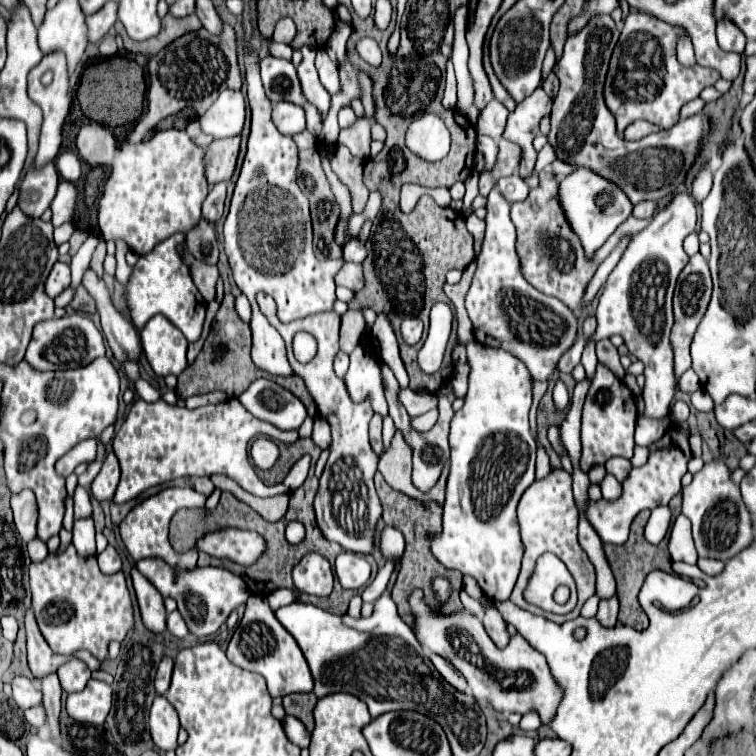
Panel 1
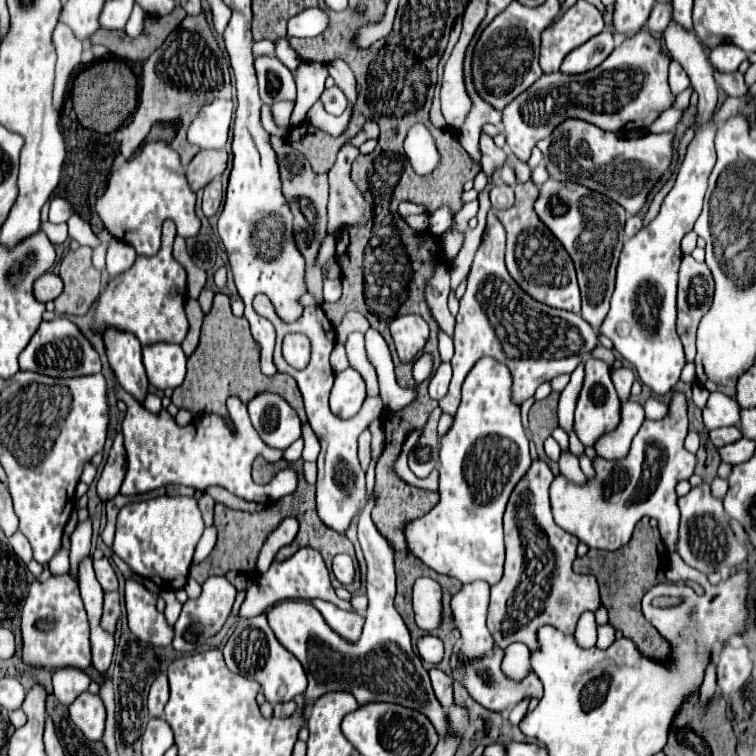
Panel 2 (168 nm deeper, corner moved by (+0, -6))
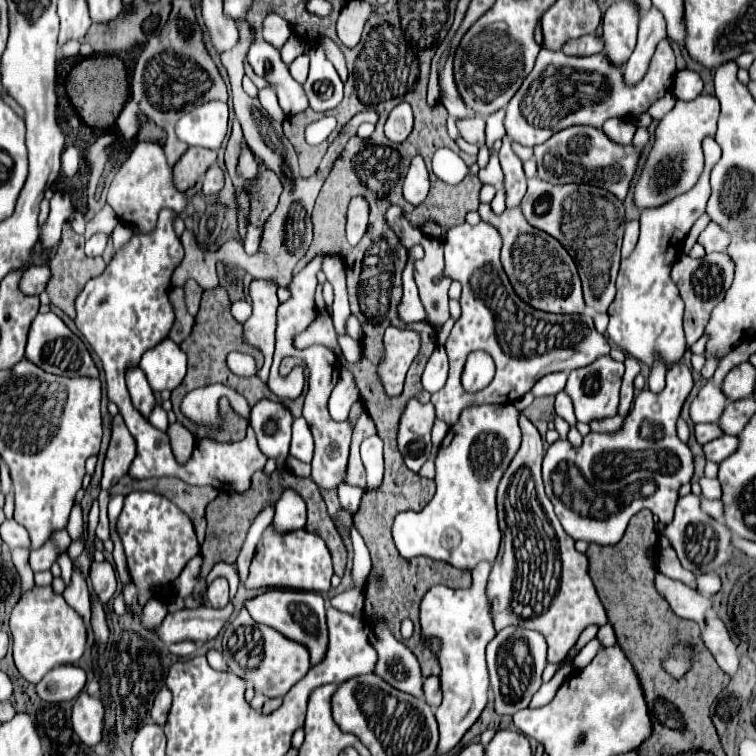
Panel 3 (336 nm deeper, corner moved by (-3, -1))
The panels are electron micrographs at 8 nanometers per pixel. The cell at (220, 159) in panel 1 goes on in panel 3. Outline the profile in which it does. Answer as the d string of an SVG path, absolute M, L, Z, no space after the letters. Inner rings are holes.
M189 148L181 160L175 164L175 186L179 190L189 190L197 180L217 162L217 152L209 148Z

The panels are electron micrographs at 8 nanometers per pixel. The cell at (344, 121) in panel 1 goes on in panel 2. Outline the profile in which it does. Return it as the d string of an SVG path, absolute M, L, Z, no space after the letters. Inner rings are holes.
M338 85L326 87L326 89L322 91L322 95L320 95L320 101L324 103L324 109L326 109L330 115L342 115L344 109L348 107L346 97L344 97L344 93L340 91Z

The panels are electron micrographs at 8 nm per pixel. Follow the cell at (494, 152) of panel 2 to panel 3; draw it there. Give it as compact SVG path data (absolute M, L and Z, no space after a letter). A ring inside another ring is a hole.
M473 116L469 120L457 120L457 128L467 142L477 144L479 148L485 144L485 120L481 116Z

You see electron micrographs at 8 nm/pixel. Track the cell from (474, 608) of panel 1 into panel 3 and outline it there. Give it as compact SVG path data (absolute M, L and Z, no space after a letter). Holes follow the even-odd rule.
M481 562L473 570L473 584L465 590L453 590L447 586L433 586L421 600L421 632L425 644L433 646L441 662L441 686L443 702L435 712L439 722L439 746L437 754L451 752L463 734L475 724L487 704L489 672L485 662L485 648L495 638L493 622L489 620L489 608L485 598L485 586L491 572L491 564Z

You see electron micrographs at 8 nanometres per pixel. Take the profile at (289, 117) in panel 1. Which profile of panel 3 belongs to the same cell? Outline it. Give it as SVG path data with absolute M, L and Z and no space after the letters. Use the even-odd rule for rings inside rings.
M307 54L297 56L297 58L289 64L289 72L291 72L291 76L293 76L299 84L305 84L305 80L307 80L307 76L309 76L309 56L307 56Z

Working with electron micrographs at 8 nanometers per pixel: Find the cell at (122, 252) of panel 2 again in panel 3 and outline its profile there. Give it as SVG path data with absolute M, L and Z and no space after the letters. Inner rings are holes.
M119 222L119 224L115 226L113 234L111 234L113 244L115 244L115 250L121 250L121 248L125 246L125 242L129 242L129 240L131 240L131 236L133 236L131 226L129 226L129 224L121 224L121 222Z

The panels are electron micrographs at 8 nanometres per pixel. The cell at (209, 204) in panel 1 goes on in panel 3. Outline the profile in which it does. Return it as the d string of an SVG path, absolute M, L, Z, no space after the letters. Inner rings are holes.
M211 166L203 180L203 194L215 196L221 192L221 188L223 188L223 170L219 166Z

